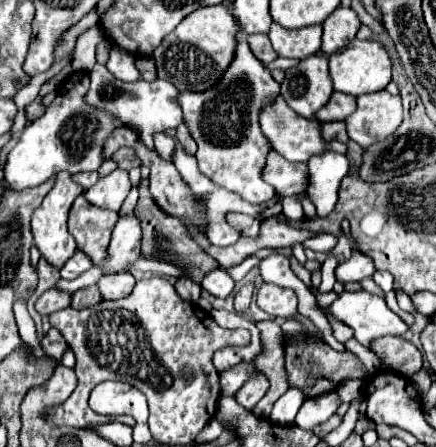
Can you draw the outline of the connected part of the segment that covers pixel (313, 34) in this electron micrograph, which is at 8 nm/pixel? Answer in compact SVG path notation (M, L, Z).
M271 24L269 40L275 52L283 58L301 60L305 56L317 54L321 48L321 26L305 26L301 30L289 30L279 24Z

